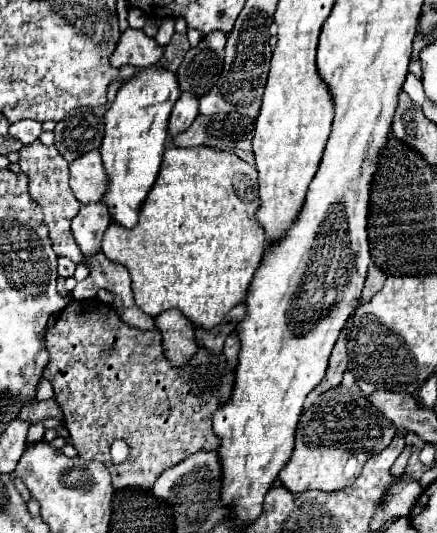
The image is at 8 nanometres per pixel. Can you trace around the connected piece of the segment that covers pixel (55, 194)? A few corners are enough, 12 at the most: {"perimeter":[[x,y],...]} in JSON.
{"perimeter":[[41,140],[19,150],[53,250],[83,260],[69,224],[81,204],[69,162]]}

